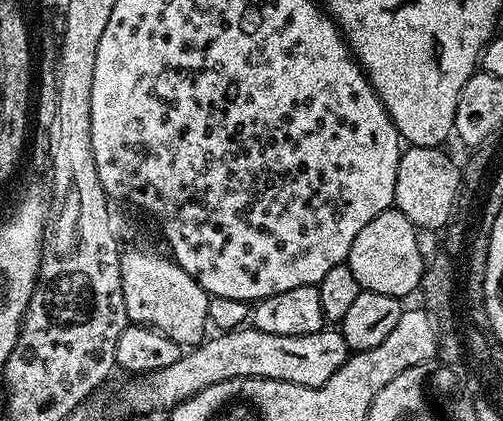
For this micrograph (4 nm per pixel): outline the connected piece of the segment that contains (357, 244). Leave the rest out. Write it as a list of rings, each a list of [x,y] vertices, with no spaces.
[[[389,209],[378,213],[378,217],[354,237],[354,245],[350,245],[346,262],[350,273],[354,273],[354,281],[365,291],[386,293],[403,300],[404,295],[421,286],[425,273],[426,255],[420,252],[420,239],[416,235],[419,235],[418,228],[401,211]]]

